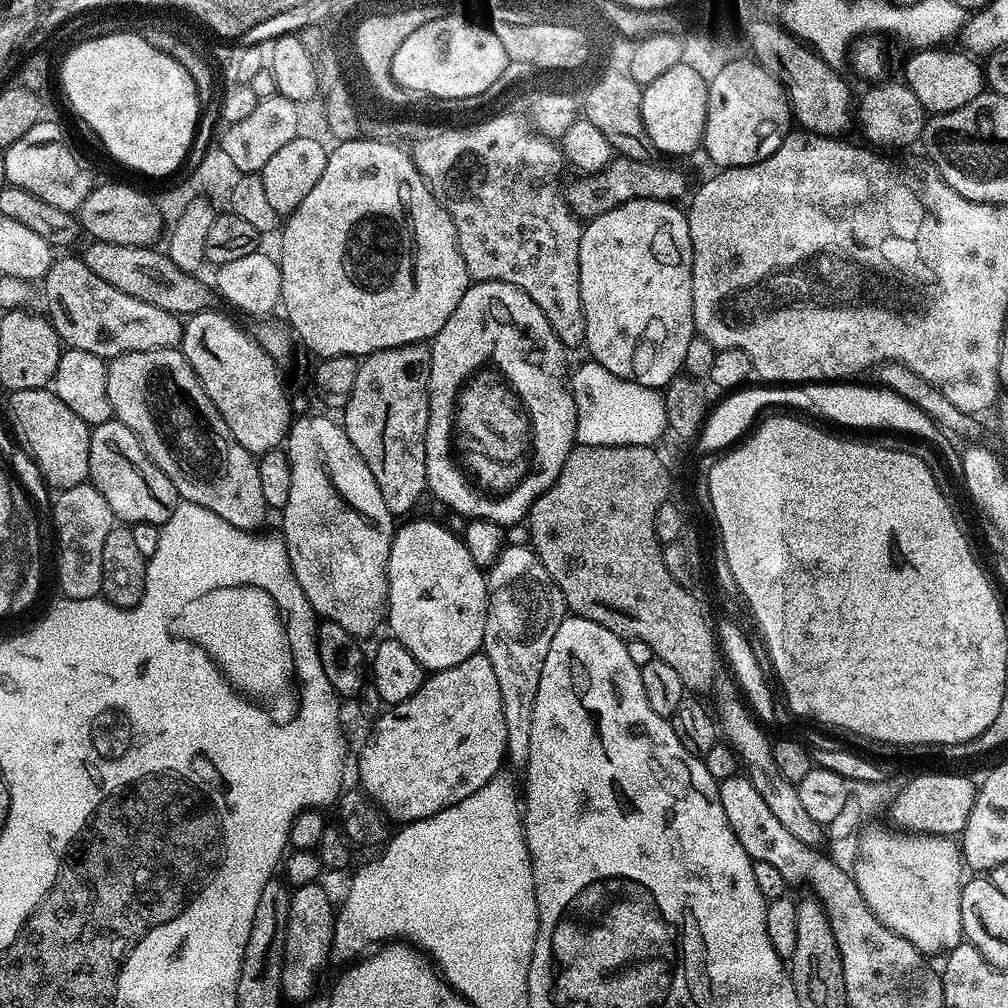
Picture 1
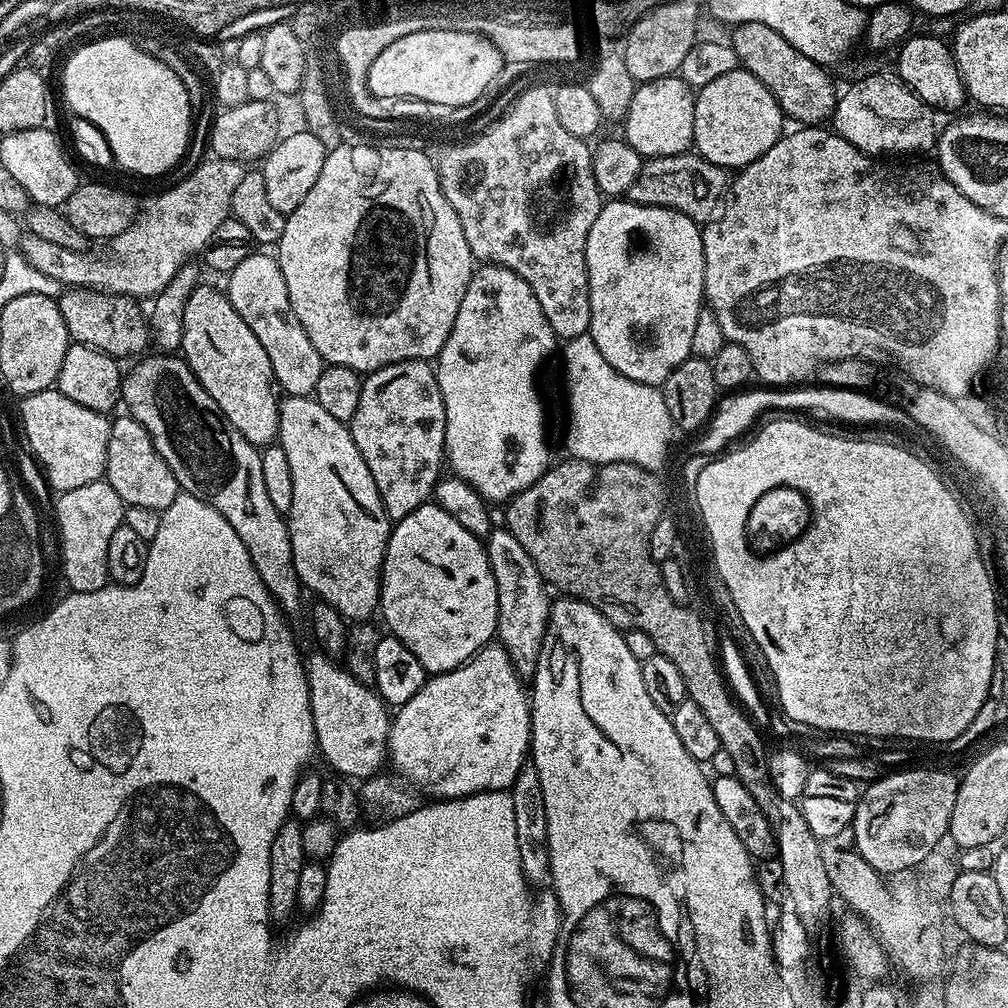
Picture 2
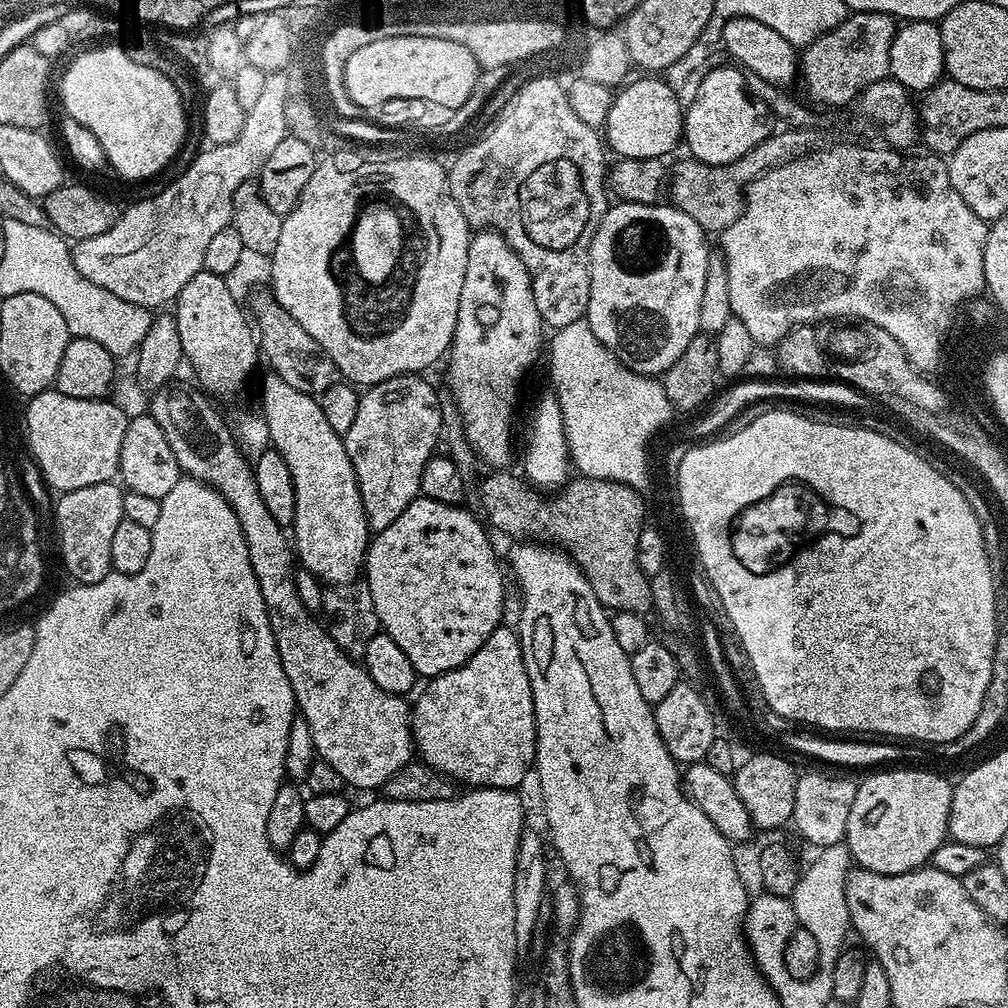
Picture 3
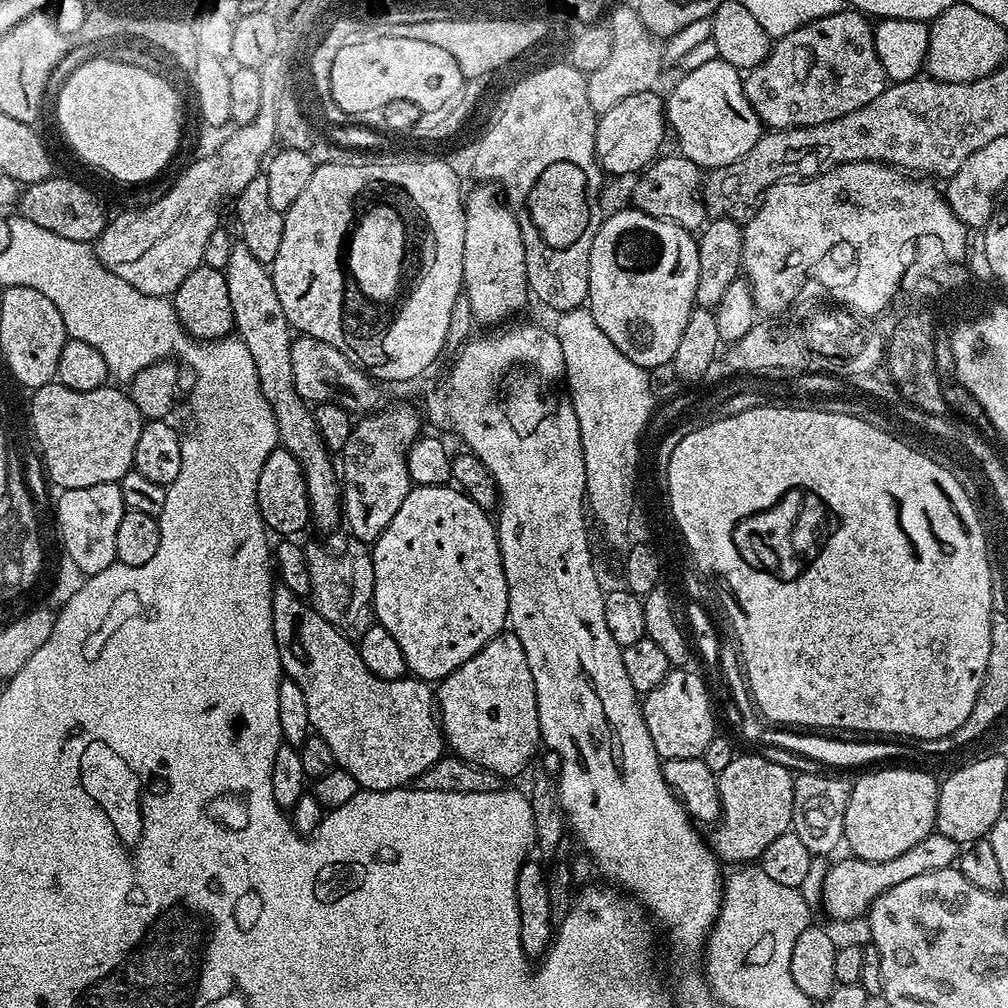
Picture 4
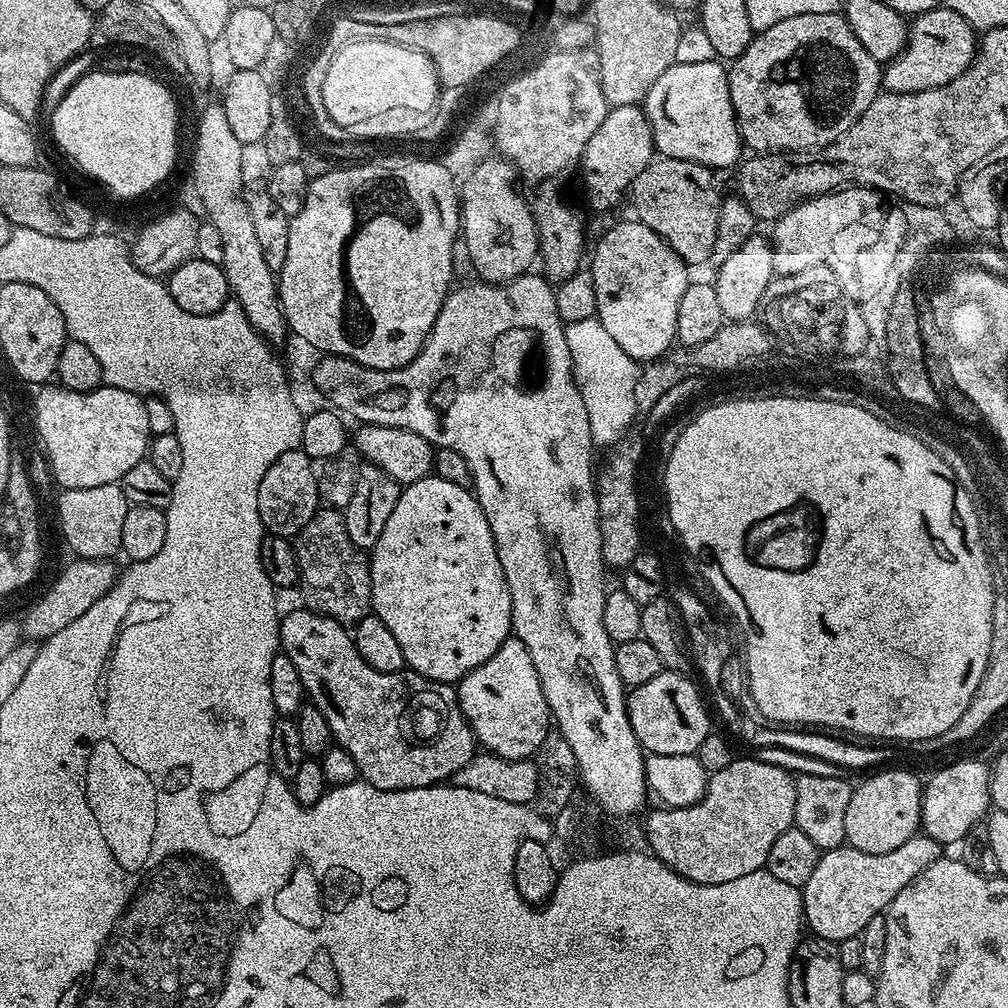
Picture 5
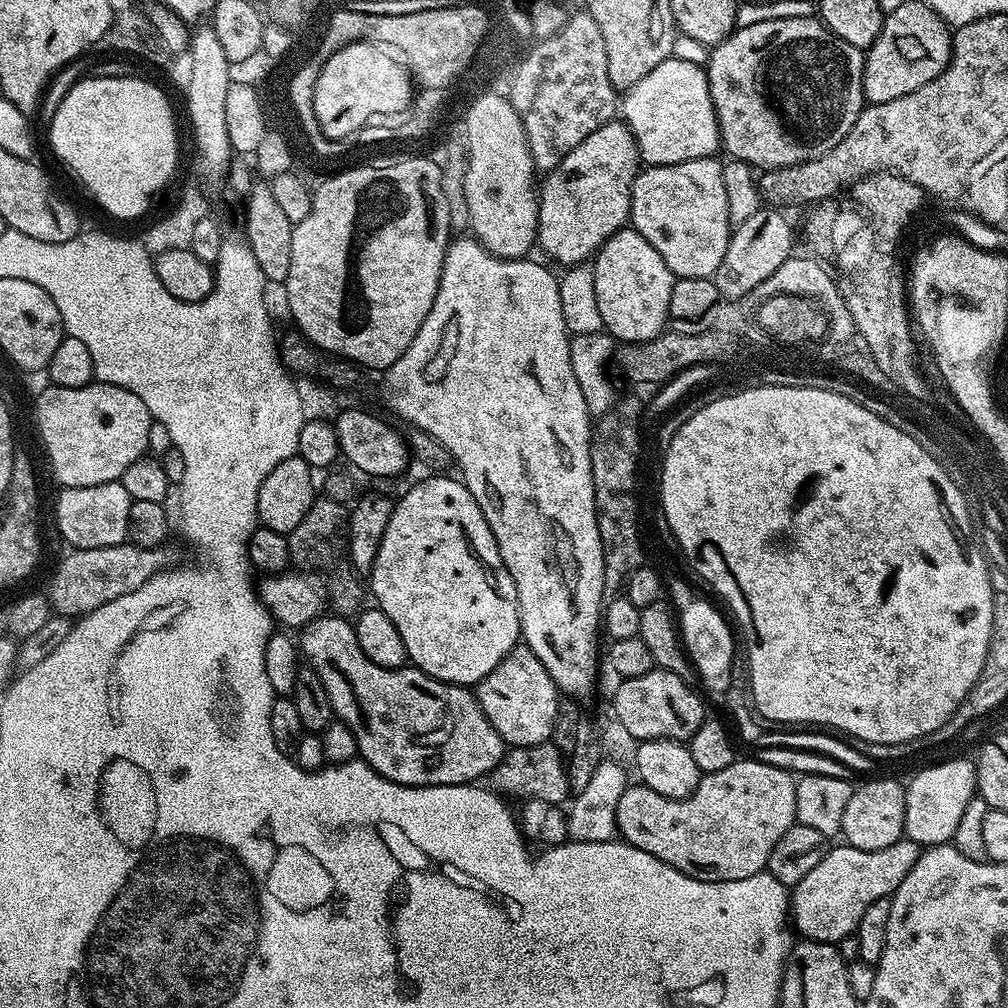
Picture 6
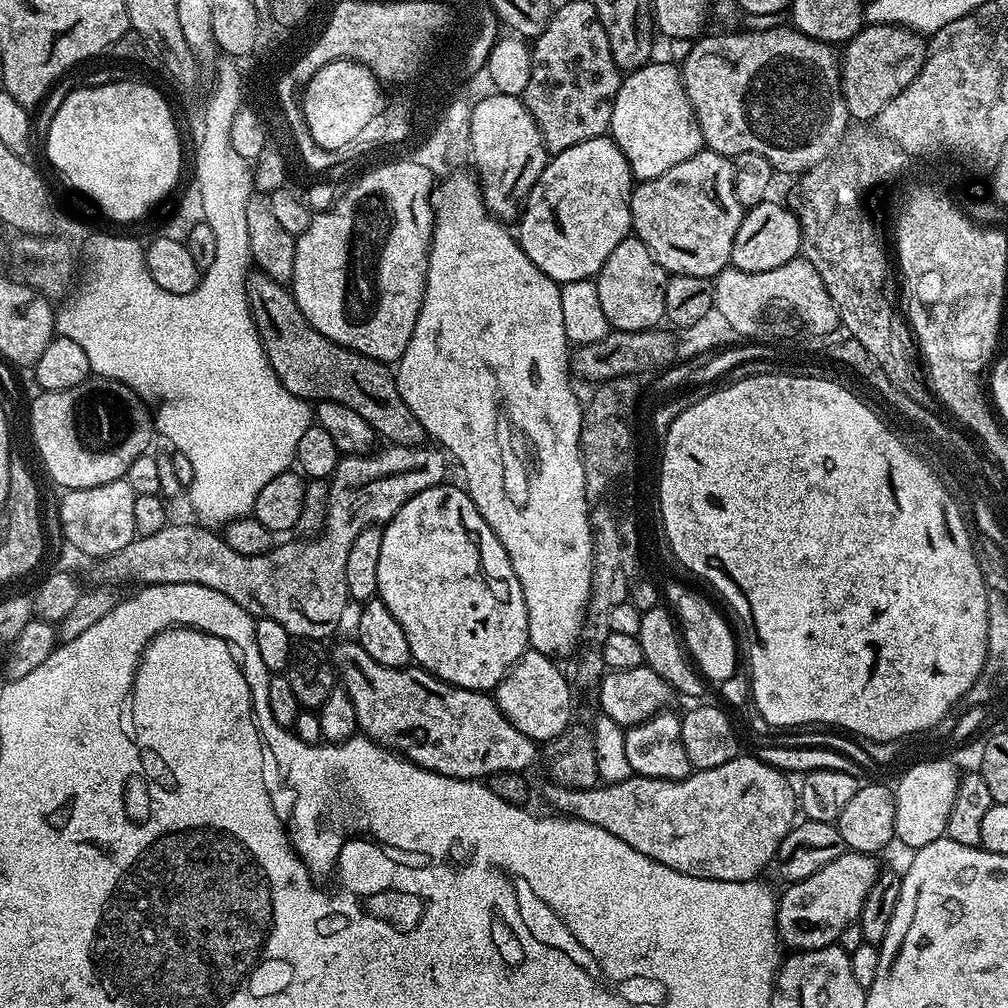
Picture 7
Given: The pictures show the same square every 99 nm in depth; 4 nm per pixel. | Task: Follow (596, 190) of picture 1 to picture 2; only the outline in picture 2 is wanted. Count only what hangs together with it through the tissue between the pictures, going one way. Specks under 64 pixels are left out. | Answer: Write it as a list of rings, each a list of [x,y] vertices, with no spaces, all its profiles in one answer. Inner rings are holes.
[[[689,150],[673,156],[654,156],[645,159],[640,165],[640,179],[628,187],[626,196],[635,204],[673,208],[686,214],[691,220],[707,222],[713,219],[729,187],[730,176],[725,169]]]

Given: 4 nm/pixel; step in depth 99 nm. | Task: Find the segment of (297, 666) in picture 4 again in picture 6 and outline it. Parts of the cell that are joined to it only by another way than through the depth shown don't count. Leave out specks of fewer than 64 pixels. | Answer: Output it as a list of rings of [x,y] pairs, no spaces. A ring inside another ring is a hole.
[[[340,614],[320,616],[299,633],[298,647],[307,667],[314,669],[318,678],[322,678],[326,694],[330,694],[335,719],[354,730],[359,759],[365,760],[378,774],[382,774],[382,778],[415,788],[483,781],[504,757],[506,745],[498,730],[490,726],[475,695],[467,687],[435,680],[415,666],[383,668],[370,662],[370,658],[362,654],[362,646],[358,646],[355,627],[344,620],[347,619]]]

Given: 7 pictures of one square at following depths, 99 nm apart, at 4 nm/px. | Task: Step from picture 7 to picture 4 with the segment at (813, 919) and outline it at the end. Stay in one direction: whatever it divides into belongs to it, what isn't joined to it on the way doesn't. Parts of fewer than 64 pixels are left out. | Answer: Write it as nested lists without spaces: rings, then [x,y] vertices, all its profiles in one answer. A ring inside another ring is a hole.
[[[932,831],[922,842],[910,846],[898,858],[890,858],[890,862],[866,862],[855,858],[840,860],[831,865],[825,878],[822,908],[825,908],[836,920],[856,920],[865,915],[873,902],[890,886],[899,886],[909,878],[918,878],[918,874],[930,874],[934,870],[953,867],[959,859],[960,845],[956,840]]]

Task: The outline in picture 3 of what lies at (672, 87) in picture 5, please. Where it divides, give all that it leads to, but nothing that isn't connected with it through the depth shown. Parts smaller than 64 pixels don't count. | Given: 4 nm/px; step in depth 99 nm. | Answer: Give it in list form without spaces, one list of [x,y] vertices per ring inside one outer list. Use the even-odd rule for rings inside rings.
[[[739,67],[716,68],[713,72],[708,72],[700,80],[700,85],[696,88],[696,97],[692,100],[692,105],[687,105],[684,112],[684,135],[683,143],[688,143],[691,159],[701,160],[707,164],[725,164],[734,162],[742,158],[754,146],[758,146],[767,136],[774,131],[774,120],[770,111],[762,101],[756,100],[747,92],[745,73]]]

